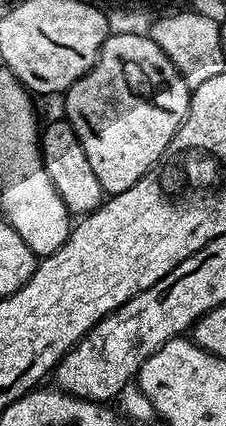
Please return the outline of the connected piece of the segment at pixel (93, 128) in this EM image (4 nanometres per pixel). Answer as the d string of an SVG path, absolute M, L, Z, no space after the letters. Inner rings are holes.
M109 34L108 40L102 45L100 56L97 57L95 65L73 87L68 88L63 99L65 111L63 114L66 116L68 124L74 129L74 133L78 133L78 141L82 141L82 149L86 149L86 158L90 161L90 169L94 169L94 177L98 177L98 185L102 185L105 196L111 197L130 189L130 185L134 185L140 180L162 157L162 153L170 145L174 133L178 133L182 121L188 115L190 88L180 76L178 68L171 63L170 57L149 36Z

